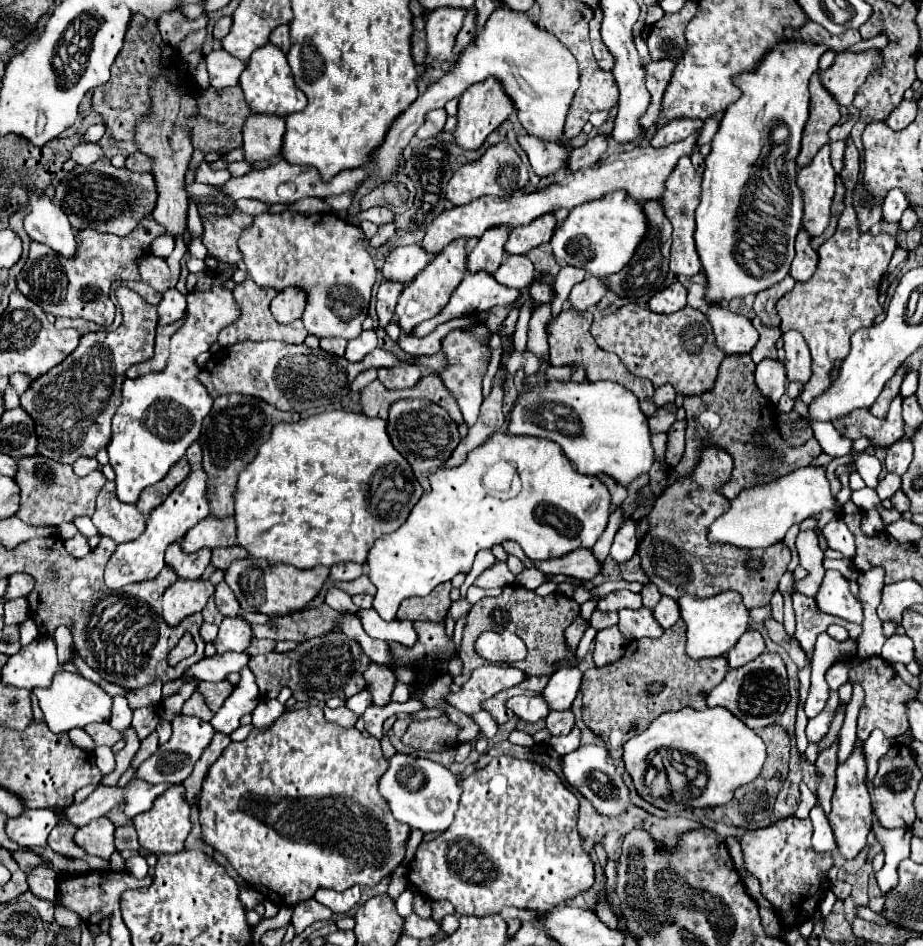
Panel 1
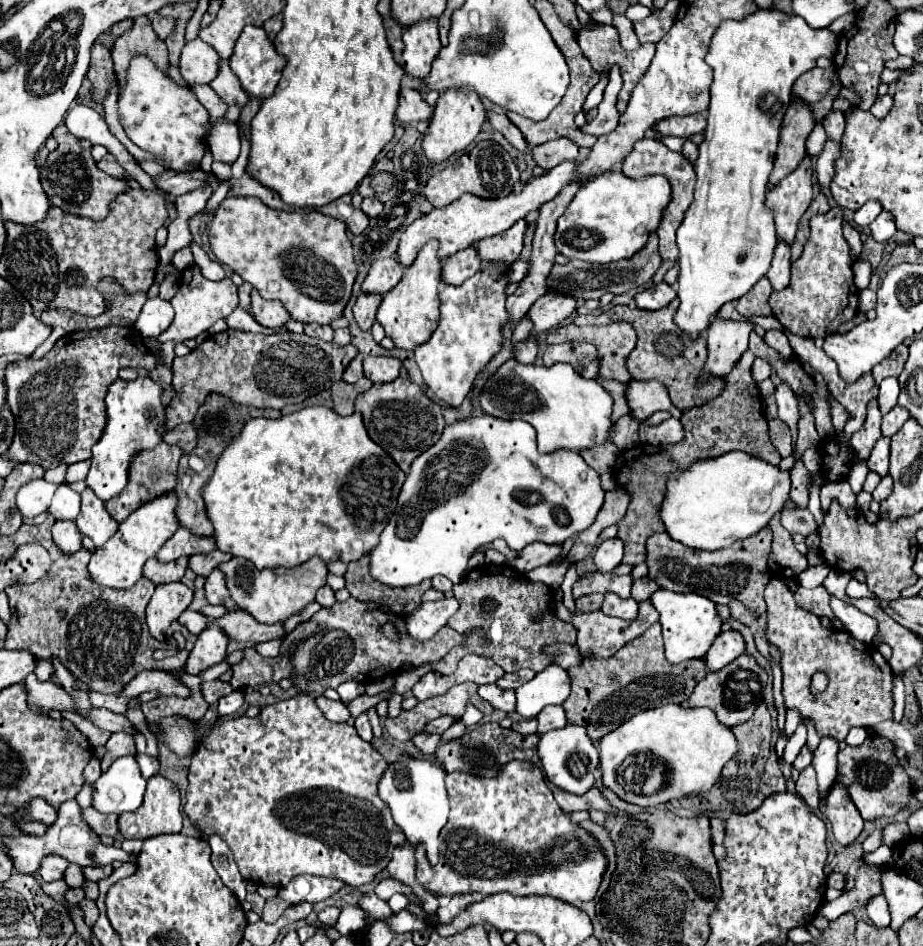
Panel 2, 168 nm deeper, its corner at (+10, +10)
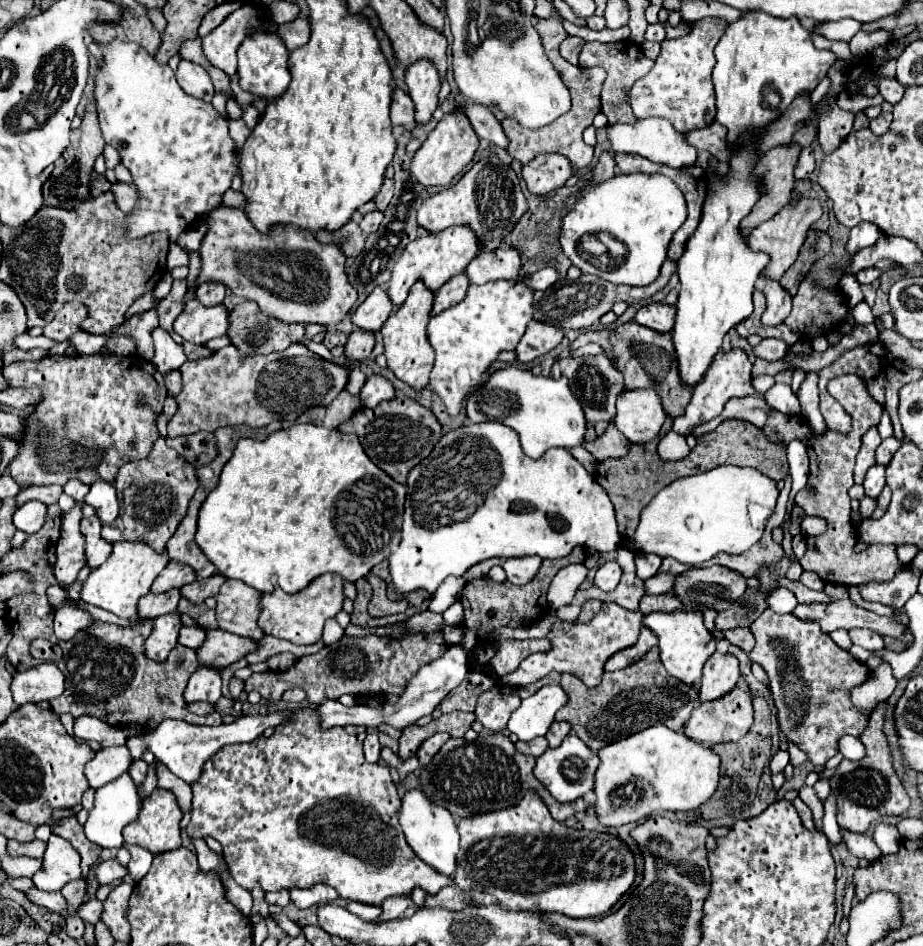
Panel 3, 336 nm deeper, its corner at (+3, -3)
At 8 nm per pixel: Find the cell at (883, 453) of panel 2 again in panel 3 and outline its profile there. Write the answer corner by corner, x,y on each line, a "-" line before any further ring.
872,466
868,472
866,472
866,478
864,478
864,482
862,482
862,486
864,486
864,494
866,496
870,496
870,498
876,498
880,492
882,492
882,488
886,486
886,476
884,476
884,466

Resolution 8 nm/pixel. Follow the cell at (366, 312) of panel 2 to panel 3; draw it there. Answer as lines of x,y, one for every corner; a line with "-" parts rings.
354,328
348,342
344,344
344,358
350,362
366,360
370,356
372,348
374,348
374,334
360,330
360,328

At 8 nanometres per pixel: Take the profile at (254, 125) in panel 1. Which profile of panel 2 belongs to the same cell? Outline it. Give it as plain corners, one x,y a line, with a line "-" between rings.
221,61
219,75
213,79
211,87
227,105
237,105
239,109
243,109
249,103
249,95
241,89
239,79
235,77
235,73
227,65
227,61

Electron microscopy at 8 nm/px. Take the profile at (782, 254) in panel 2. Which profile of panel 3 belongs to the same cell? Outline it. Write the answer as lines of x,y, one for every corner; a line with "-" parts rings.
766,280
764,294
766,294
768,308
762,314
762,324
766,324
766,326
782,324
786,320
786,316
790,314
790,308
792,308
790,294
774,280

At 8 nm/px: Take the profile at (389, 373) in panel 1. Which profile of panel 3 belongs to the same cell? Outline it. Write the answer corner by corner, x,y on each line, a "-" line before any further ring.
370,374
366,378
366,384
362,386
358,398
360,398
364,408
374,408
376,404
380,404
384,400
392,400
394,398
394,386
390,384
390,380
382,378
378,374

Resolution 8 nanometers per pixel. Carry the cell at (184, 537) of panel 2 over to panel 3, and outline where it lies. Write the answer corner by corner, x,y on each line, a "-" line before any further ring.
170,562
160,574
158,578
154,580
150,592
152,594
162,594
170,588
182,588
184,584
190,584
194,582
194,570
188,568
186,564
180,564
180,562

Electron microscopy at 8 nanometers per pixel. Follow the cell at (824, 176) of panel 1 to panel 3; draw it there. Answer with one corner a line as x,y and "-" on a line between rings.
800,198
796,204
788,204
784,206
776,216
772,216
770,220
762,222
758,228
754,228
748,236
748,248
756,250
756,252
766,252
770,256
770,264
766,264
762,276
770,278
770,280
780,280
782,274
794,264
800,246
806,240
806,234
810,230
810,226
822,216
822,206
818,200
812,198

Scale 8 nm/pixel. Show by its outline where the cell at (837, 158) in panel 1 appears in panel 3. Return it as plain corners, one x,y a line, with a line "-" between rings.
810,146
808,148
802,148
800,158
798,158
798,164
796,164
796,170
794,170
796,180
806,180
814,168
816,168
816,164
814,164
812,148

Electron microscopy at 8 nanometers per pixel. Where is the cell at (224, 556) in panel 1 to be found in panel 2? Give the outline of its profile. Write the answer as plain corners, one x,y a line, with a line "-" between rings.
213,549
213,551
207,553
207,555
193,555
193,557
189,559
189,569
193,569
197,575
207,577
219,563
229,561
229,559
231,559
231,555
227,555
227,553
219,551
219,549

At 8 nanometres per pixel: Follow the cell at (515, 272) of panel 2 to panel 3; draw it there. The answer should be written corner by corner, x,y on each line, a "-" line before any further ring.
542,268
526,278
532,290
546,290
558,280
558,272
554,268

